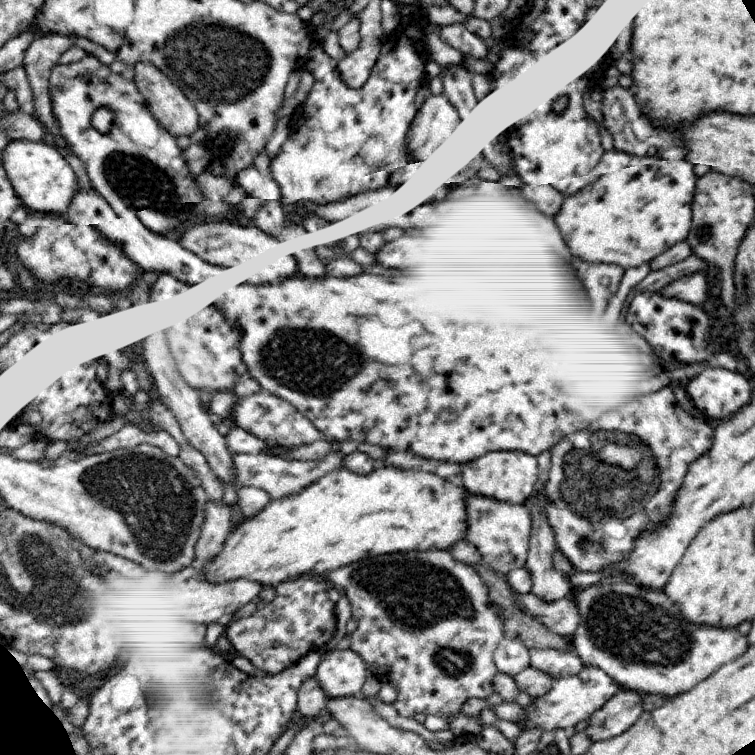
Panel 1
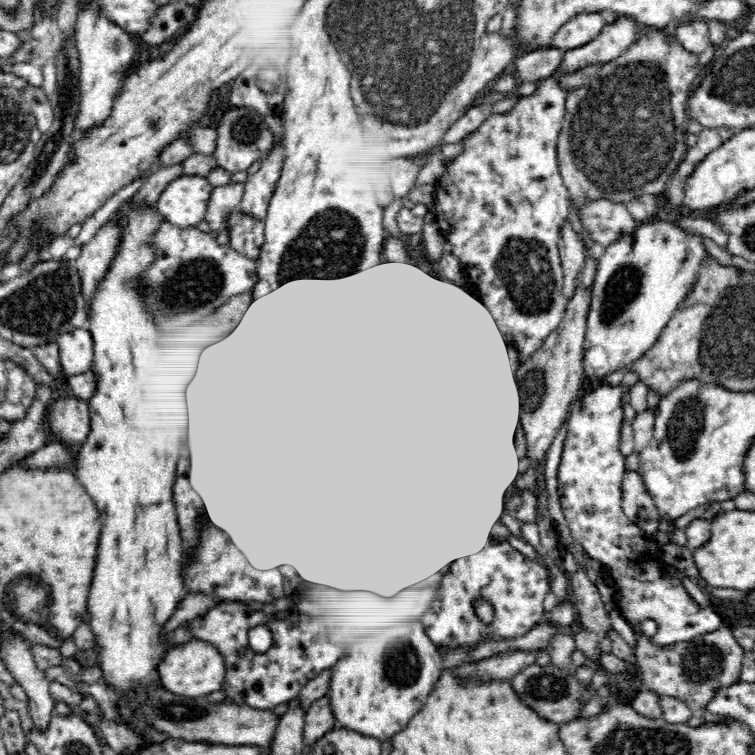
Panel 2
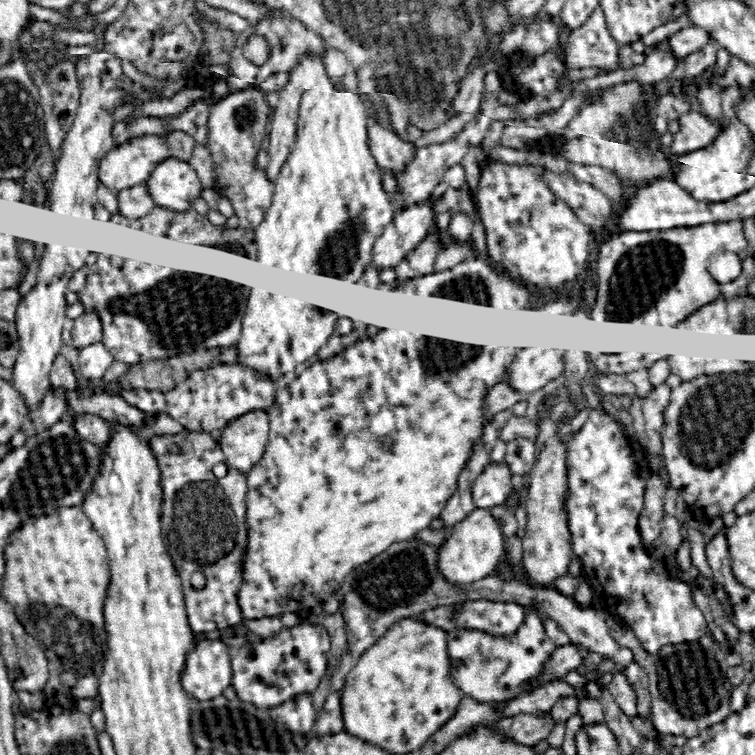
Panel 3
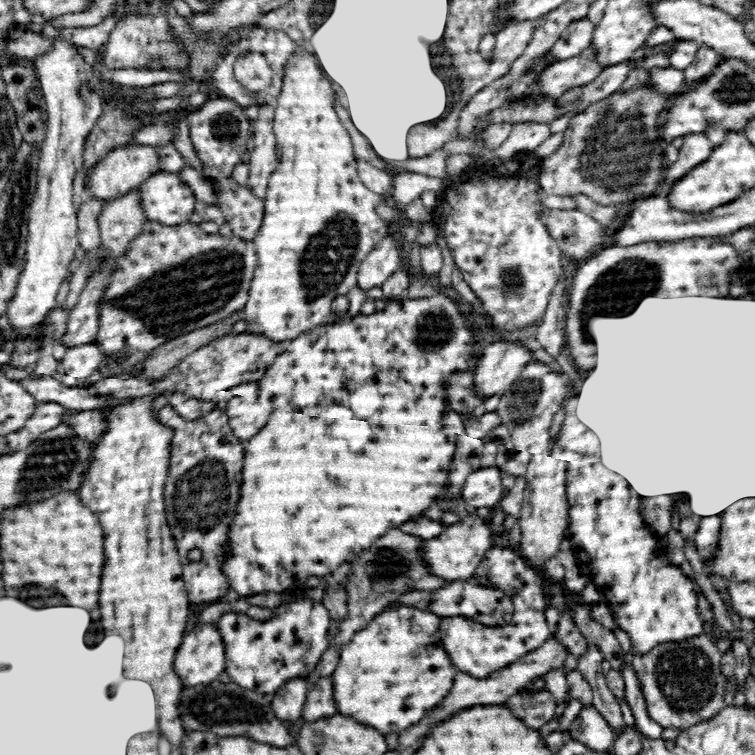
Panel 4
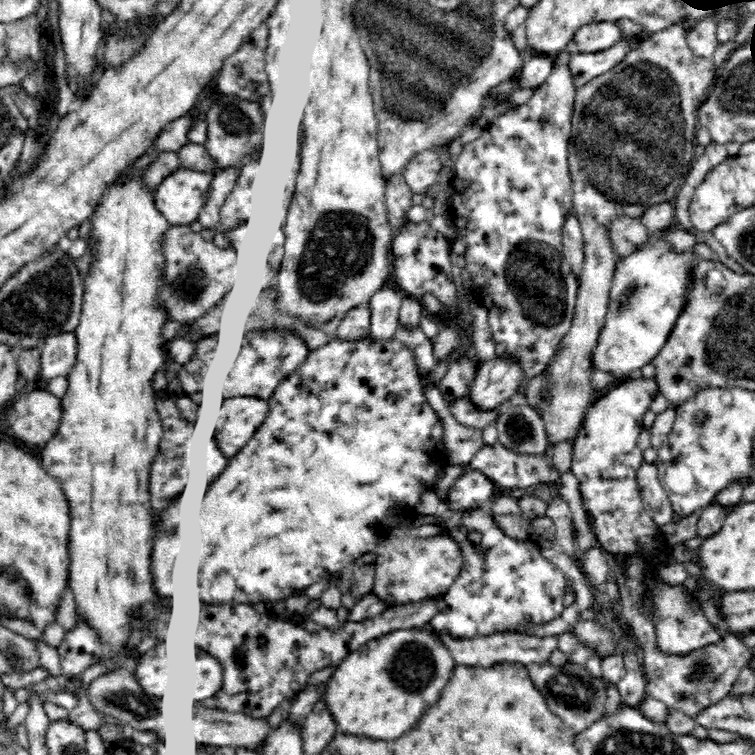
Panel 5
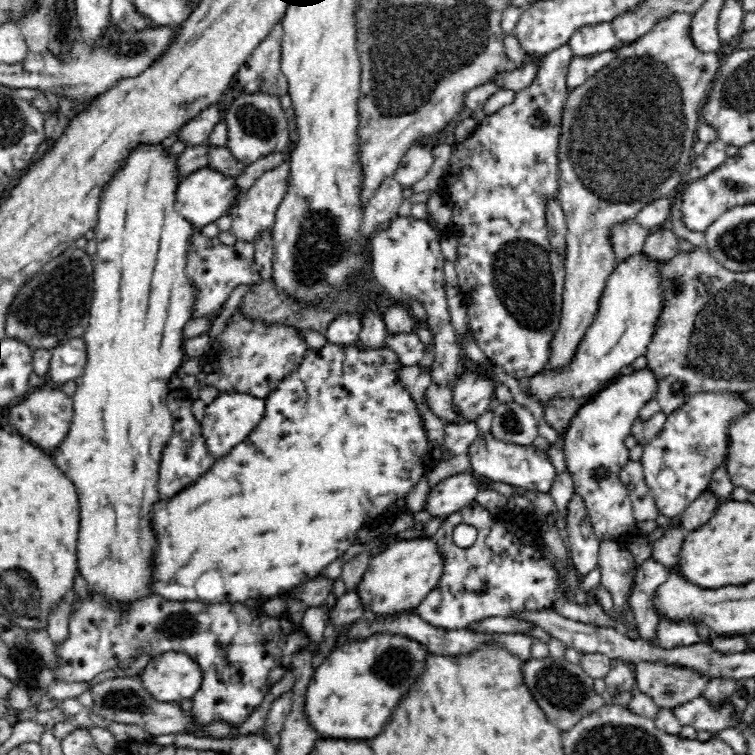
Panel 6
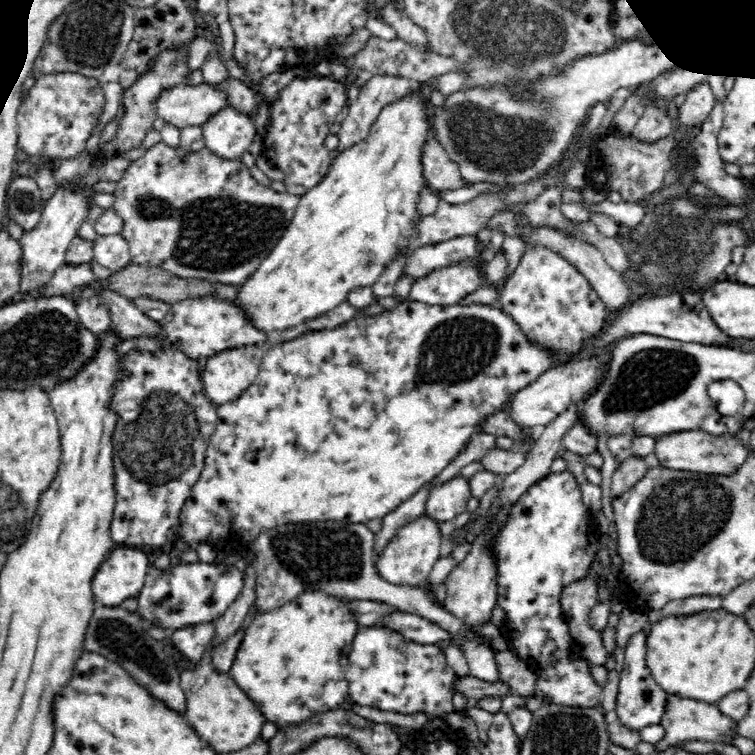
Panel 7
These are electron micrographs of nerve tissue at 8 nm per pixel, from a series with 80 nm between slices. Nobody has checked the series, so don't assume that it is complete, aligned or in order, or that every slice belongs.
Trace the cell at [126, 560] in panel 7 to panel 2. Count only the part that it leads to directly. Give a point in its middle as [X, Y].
[193, 670]

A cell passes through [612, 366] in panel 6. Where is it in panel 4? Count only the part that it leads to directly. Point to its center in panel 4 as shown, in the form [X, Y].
[627, 295]

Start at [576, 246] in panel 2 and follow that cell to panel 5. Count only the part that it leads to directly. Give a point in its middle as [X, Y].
[572, 239]

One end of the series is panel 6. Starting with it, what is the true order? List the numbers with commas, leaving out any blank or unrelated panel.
6, 5, 2, 4, 3, 7, 1

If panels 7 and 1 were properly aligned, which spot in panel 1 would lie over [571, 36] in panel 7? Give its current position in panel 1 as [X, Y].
[15, 530]

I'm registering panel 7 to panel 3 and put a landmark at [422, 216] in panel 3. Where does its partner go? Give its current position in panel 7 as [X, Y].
[455, 252]

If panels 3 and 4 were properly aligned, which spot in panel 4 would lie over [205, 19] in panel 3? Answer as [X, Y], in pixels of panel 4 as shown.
[197, 37]

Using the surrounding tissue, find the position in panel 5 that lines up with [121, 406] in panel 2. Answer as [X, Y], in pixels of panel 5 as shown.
[99, 405]

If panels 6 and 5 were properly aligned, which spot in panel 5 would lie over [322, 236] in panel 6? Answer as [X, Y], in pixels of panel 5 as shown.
[337, 238]

